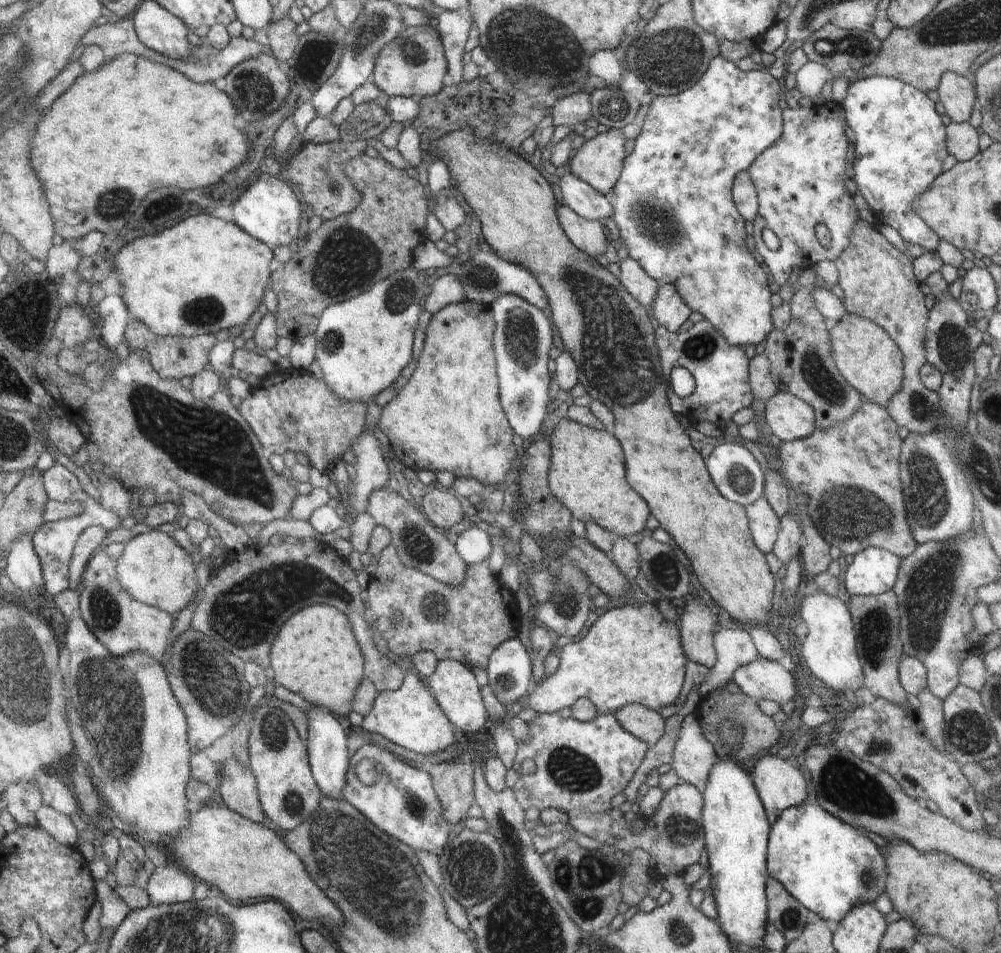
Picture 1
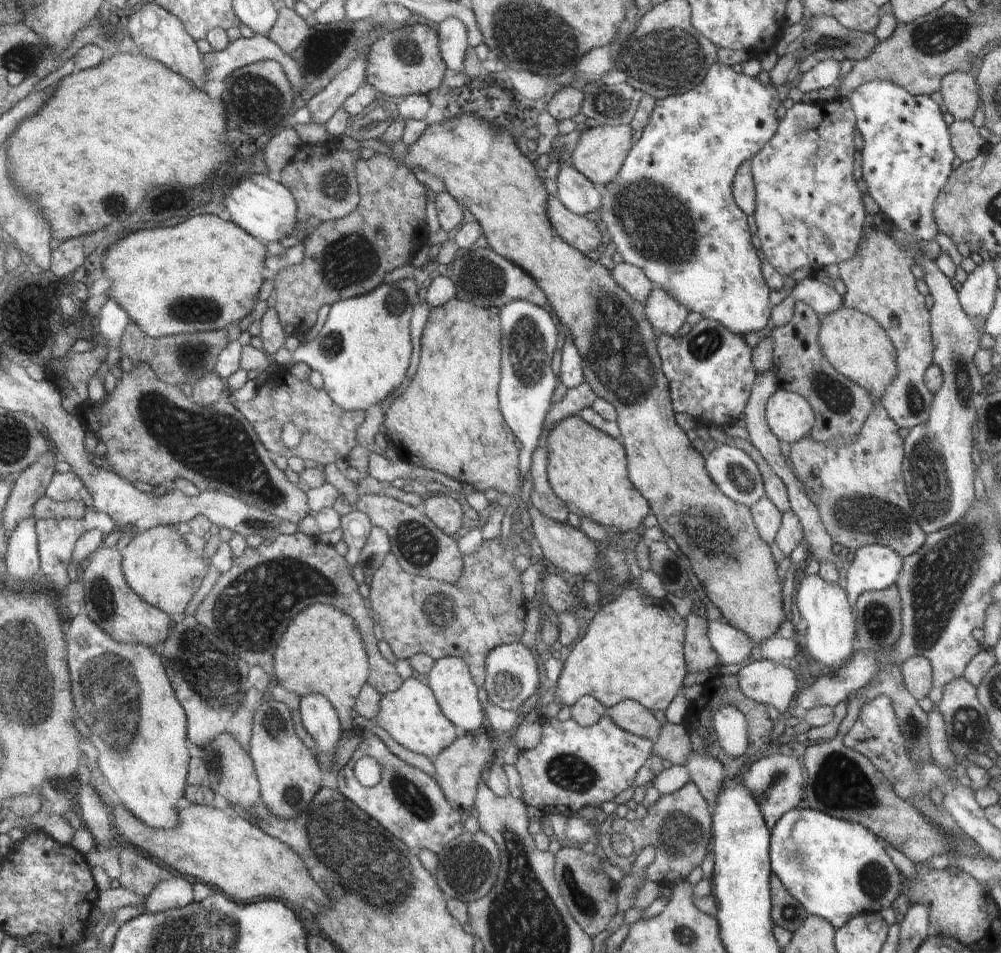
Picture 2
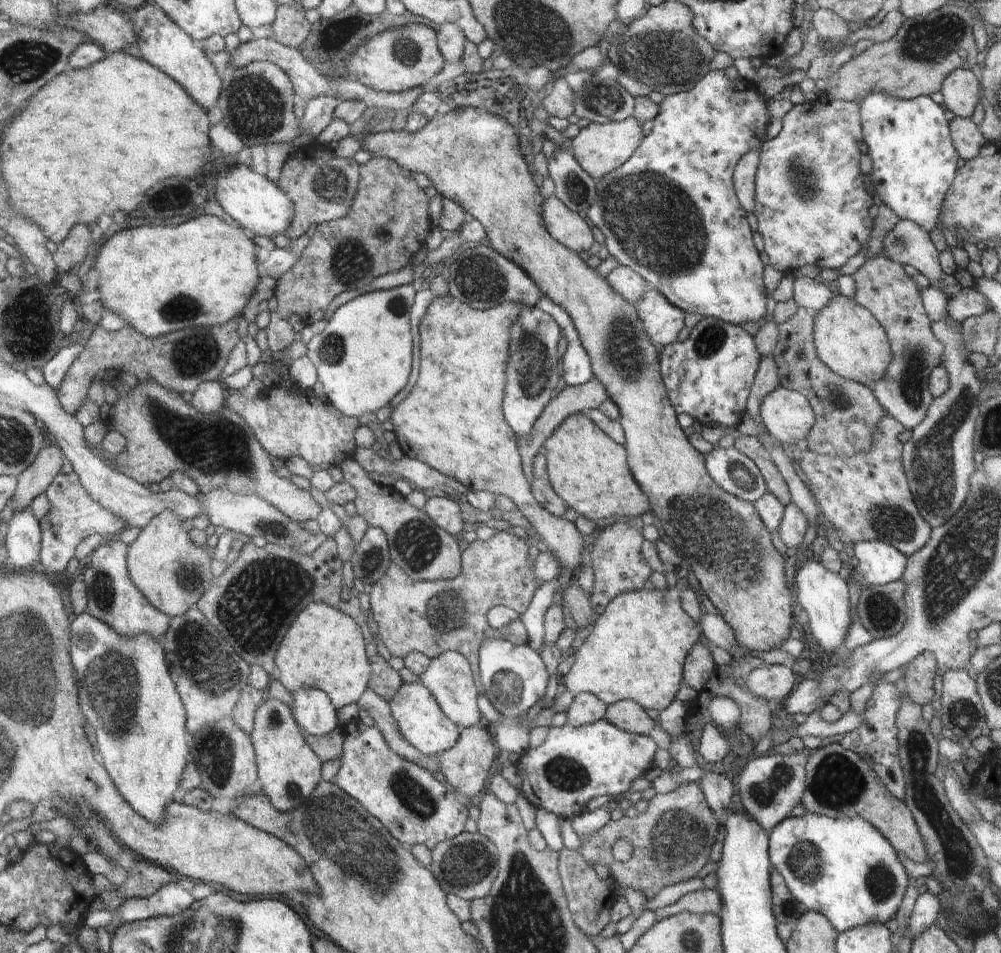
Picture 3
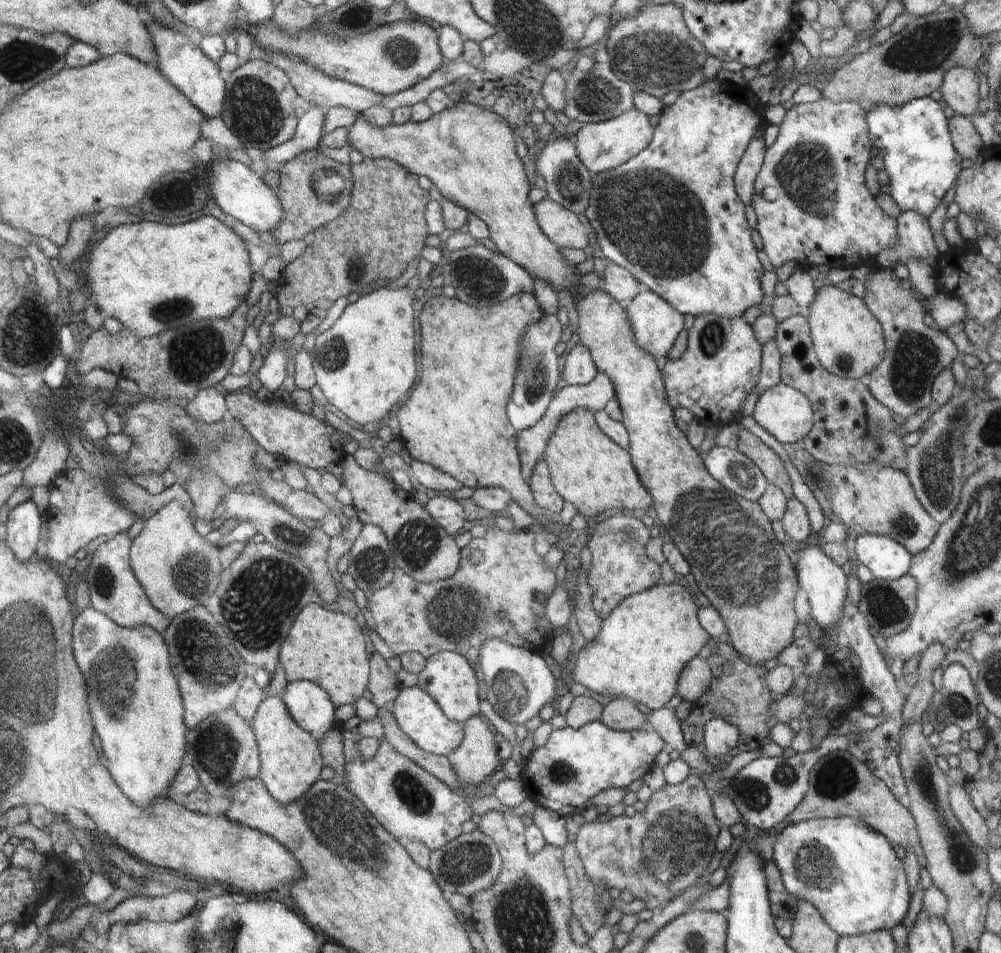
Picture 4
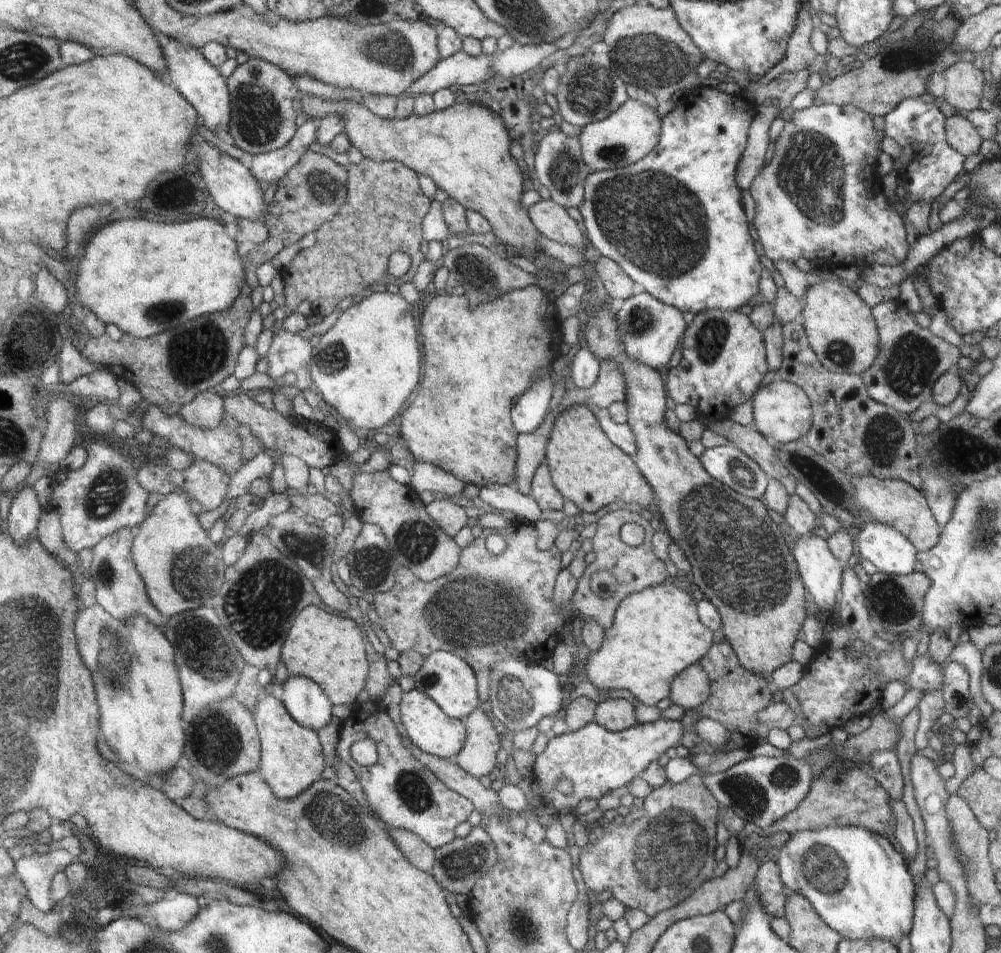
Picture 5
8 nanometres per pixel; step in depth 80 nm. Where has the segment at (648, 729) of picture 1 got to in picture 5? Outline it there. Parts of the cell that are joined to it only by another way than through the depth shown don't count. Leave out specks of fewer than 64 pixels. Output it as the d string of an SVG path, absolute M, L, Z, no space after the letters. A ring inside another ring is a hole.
M610 698L598 704L593 722L611 732L622 731L638 724L636 708L624 698Z

